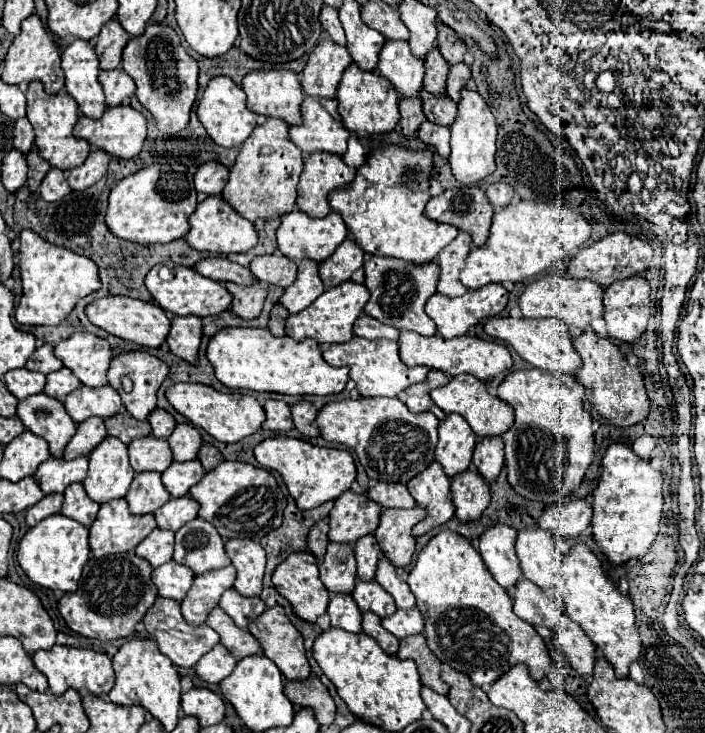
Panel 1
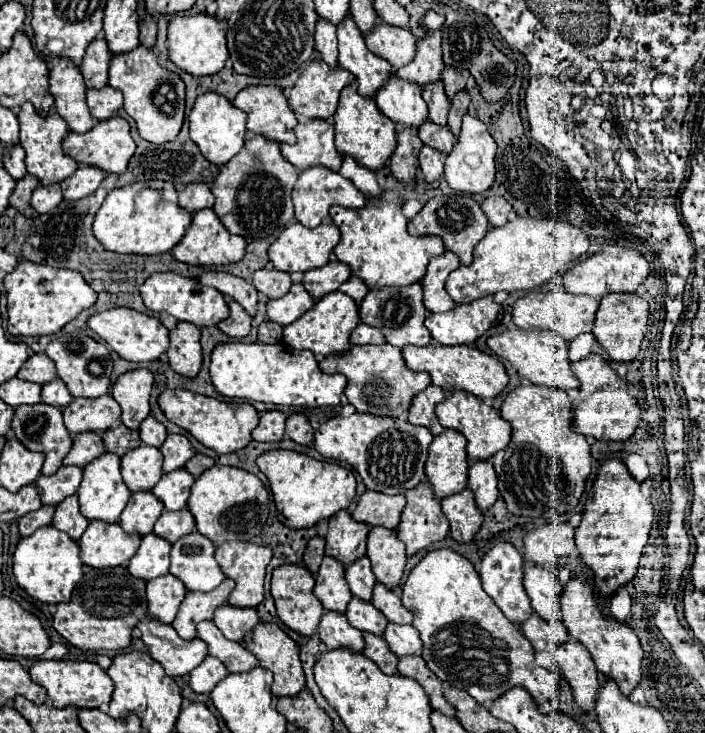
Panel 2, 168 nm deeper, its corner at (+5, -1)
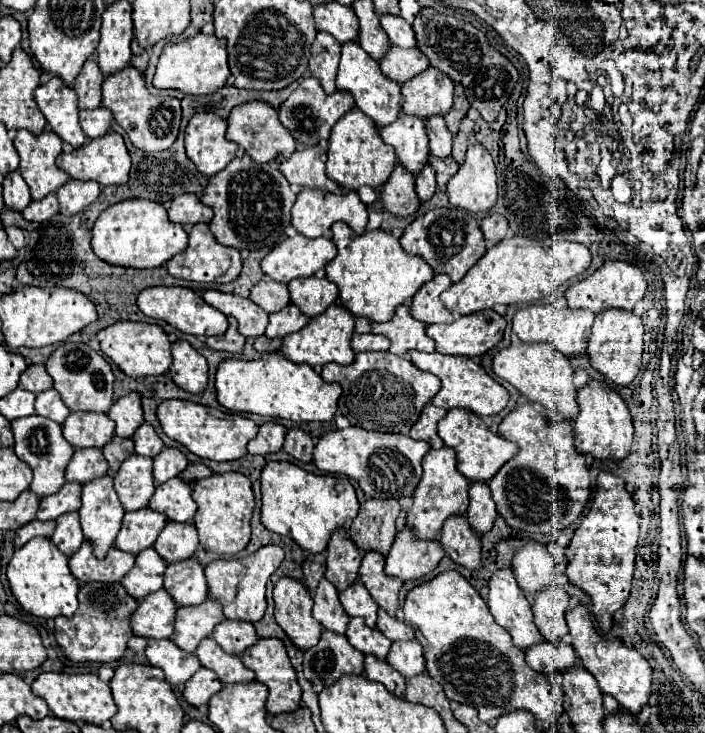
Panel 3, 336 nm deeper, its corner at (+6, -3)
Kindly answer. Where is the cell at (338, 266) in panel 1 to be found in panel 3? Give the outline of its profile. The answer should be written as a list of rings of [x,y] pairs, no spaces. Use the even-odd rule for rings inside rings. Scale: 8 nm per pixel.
[[[295,278],[287,284],[291,302],[307,316],[315,318],[323,314],[339,296],[339,290],[327,278]]]

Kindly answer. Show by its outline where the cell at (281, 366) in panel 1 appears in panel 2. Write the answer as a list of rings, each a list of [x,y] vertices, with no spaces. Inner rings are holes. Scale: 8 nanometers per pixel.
[[[222,342],[212,350],[210,378],[216,390],[228,398],[244,398],[256,402],[284,406],[336,406],[346,388],[344,374],[324,374],[312,352],[292,350],[288,344],[262,342]]]

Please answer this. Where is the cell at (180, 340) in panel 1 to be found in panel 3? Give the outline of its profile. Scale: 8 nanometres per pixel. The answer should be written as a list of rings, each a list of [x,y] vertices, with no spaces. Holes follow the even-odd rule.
[[[183,340],[175,342],[171,346],[171,352],[173,364],[169,368],[169,374],[173,382],[189,394],[201,394],[209,380],[207,360],[189,342]]]

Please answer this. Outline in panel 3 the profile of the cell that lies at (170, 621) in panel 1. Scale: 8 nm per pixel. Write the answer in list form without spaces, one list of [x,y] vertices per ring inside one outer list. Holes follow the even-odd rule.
[[[149,640],[145,656],[151,666],[157,666],[165,672],[165,680],[173,686],[183,684],[199,668],[199,658],[195,654],[183,652],[173,640]]]

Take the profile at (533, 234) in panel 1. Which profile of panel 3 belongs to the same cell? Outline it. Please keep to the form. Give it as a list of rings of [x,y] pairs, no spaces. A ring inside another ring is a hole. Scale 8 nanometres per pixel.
[[[505,238],[497,246],[491,246],[485,256],[465,274],[459,284],[453,284],[441,294],[441,302],[447,310],[457,314],[473,314],[497,304],[531,304],[549,298],[565,282],[583,274],[591,264],[587,246],[567,242],[561,238],[553,240],[531,240],[531,238]]]

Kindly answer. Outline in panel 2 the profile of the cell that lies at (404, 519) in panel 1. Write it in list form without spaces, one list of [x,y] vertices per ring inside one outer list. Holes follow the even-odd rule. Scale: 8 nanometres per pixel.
[[[370,528],[366,556],[372,562],[372,572],[376,574],[378,582],[386,584],[388,588],[400,584],[408,556],[404,542],[396,536],[396,530]]]

